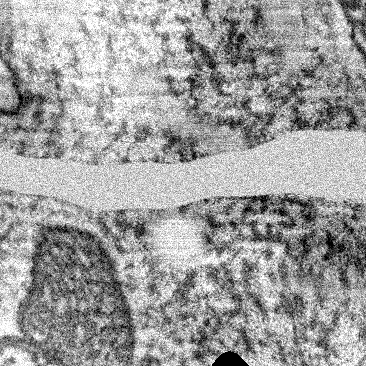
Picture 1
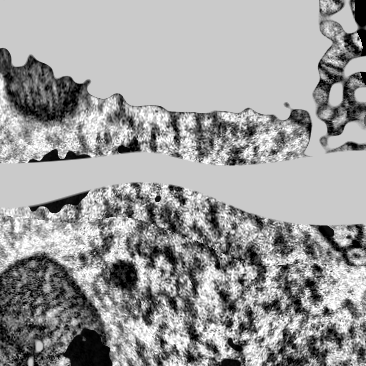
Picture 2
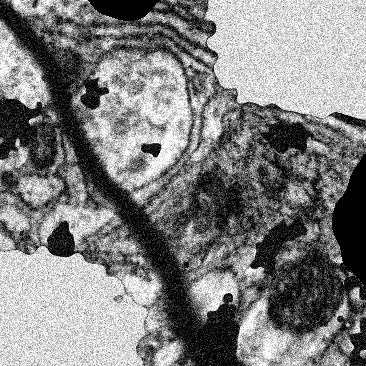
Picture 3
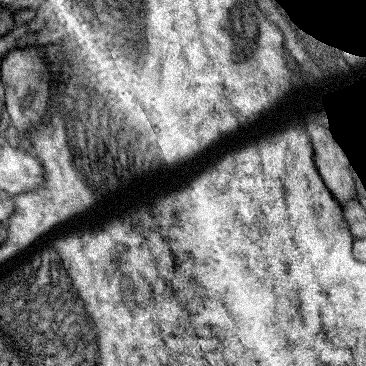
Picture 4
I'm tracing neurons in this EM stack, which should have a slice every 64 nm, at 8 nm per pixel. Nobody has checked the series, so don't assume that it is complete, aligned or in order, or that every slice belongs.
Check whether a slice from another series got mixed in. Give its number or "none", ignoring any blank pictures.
3

